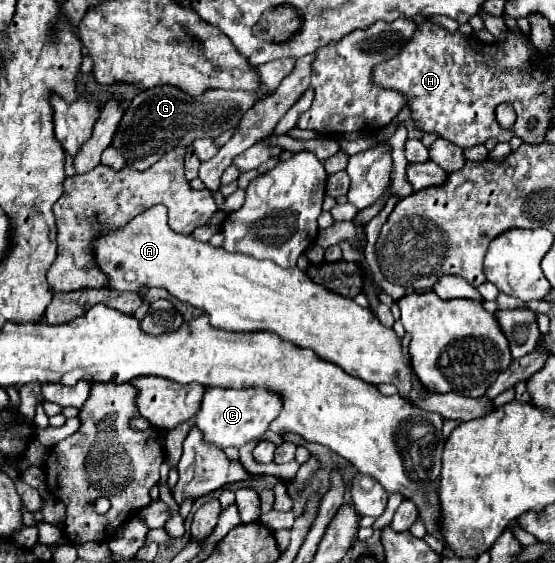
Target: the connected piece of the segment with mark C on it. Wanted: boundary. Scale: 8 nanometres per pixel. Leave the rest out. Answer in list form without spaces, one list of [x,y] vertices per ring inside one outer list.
[[[209,386],[201,400],[201,410],[197,412],[197,428],[203,432],[205,440],[213,446],[239,448],[245,442],[261,436],[269,428],[269,424],[279,416],[281,408],[283,408],[283,398],[279,392],[273,390],[265,390],[265,388],[233,390],[233,388]]]

